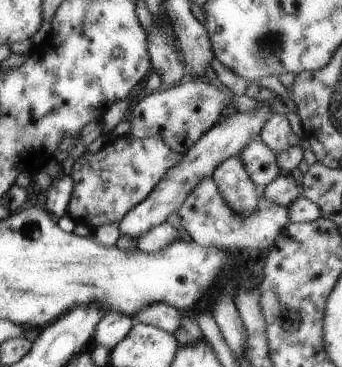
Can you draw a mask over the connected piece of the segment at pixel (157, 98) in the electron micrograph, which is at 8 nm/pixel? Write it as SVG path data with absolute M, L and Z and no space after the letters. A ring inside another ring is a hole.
M187 77L167 90L156 90L139 98L129 107L125 120L129 121L128 136L135 139L147 138L159 134L164 138L163 144L174 153L182 155L196 140L199 140L209 128L229 109L237 112L251 112L255 100L248 96L233 95L219 90L217 86L202 78Z

